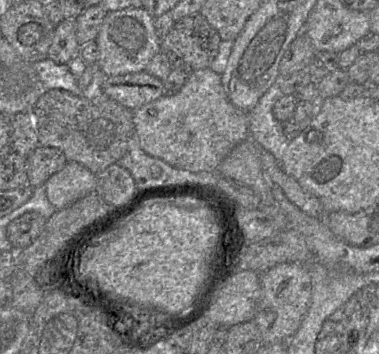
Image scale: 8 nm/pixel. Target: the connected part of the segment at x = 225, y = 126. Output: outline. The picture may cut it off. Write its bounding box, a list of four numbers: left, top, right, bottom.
[132,67,250,172]

